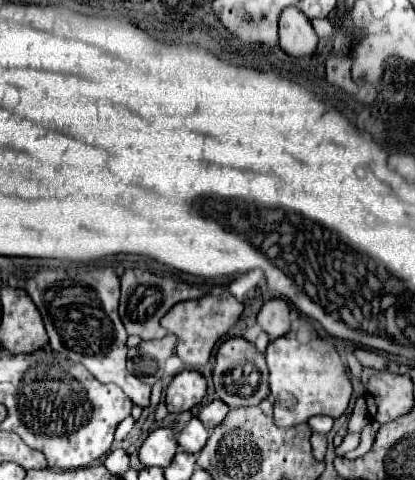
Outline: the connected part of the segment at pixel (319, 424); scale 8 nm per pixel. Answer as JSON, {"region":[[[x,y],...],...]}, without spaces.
{"region":[[[314,415],[314,417],[310,417],[310,421],[308,421],[308,425],[310,425],[310,429],[314,431],[314,433],[328,433],[330,429],[332,429],[332,419],[330,417],[326,417],[326,415]]]}

